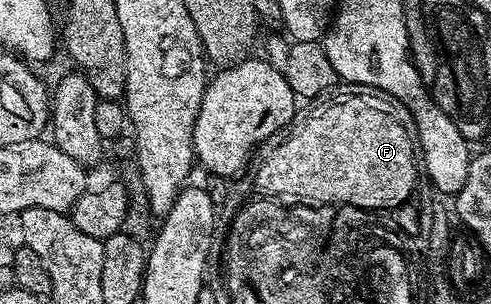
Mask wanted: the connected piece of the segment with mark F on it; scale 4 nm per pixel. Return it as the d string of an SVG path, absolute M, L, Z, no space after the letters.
M374 91L350 92L354 93L342 93L339 97L330 95L307 104L310 105L307 109L299 108L285 129L273 133L258 146L256 163L262 171L252 177L258 180L261 194L293 199L303 205L351 205L369 211L394 209L413 195L418 173L420 177L420 165L416 160L416 141L411 130L402 126L401 119L394 114L395 106L385 96Z

